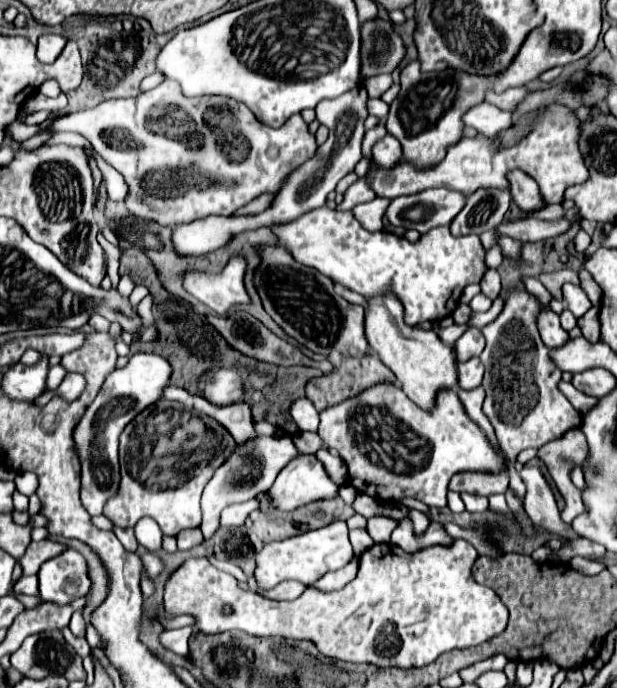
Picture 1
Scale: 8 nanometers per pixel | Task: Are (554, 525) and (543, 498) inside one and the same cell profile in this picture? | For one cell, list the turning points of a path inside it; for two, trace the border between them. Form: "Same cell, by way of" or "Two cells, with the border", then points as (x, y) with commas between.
Same cell, by way of (547, 512)

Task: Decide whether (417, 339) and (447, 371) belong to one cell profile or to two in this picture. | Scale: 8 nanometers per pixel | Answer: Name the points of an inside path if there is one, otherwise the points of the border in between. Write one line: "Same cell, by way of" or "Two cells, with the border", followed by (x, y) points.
Same cell, by way of (438, 351)

